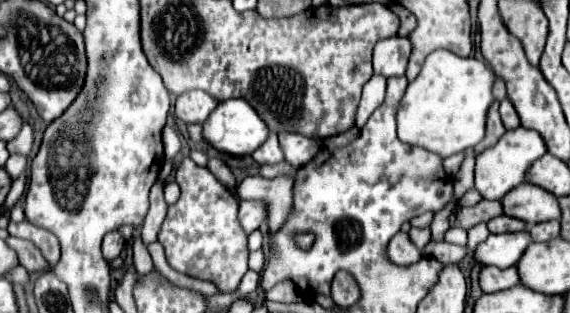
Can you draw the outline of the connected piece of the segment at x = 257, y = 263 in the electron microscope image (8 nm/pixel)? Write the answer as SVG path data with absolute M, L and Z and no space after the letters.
M263 249L249 253L249 269L255 271L255 273L261 273L263 267L265 267L265 253L263 253Z

